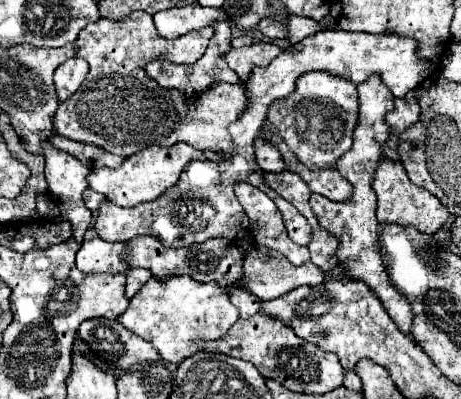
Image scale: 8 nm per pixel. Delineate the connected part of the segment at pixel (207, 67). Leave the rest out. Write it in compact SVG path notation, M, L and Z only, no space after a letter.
M220 22L220 24L212 24L212 26L214 26L216 32L210 38L206 54L196 64L188 64L188 66L180 68L180 64L174 64L174 62L168 62L168 60L154 60L154 62L150 62L146 66L148 76L152 76L164 88L178 88L178 90L182 90L188 100L192 98L192 94L210 88L214 82L232 82L232 84L240 82L240 78L226 64L226 52L230 50L230 40L232 40L231 24Z

